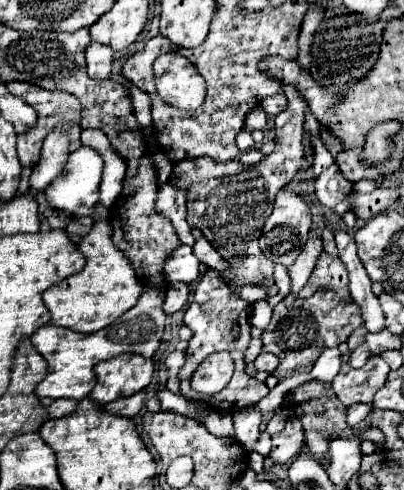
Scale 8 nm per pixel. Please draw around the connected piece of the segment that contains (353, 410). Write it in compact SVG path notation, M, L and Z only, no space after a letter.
M350 405L348 407L348 425L350 427L356 427L356 425L360 425L364 419L366 419L366 415L370 413L370 405Z

